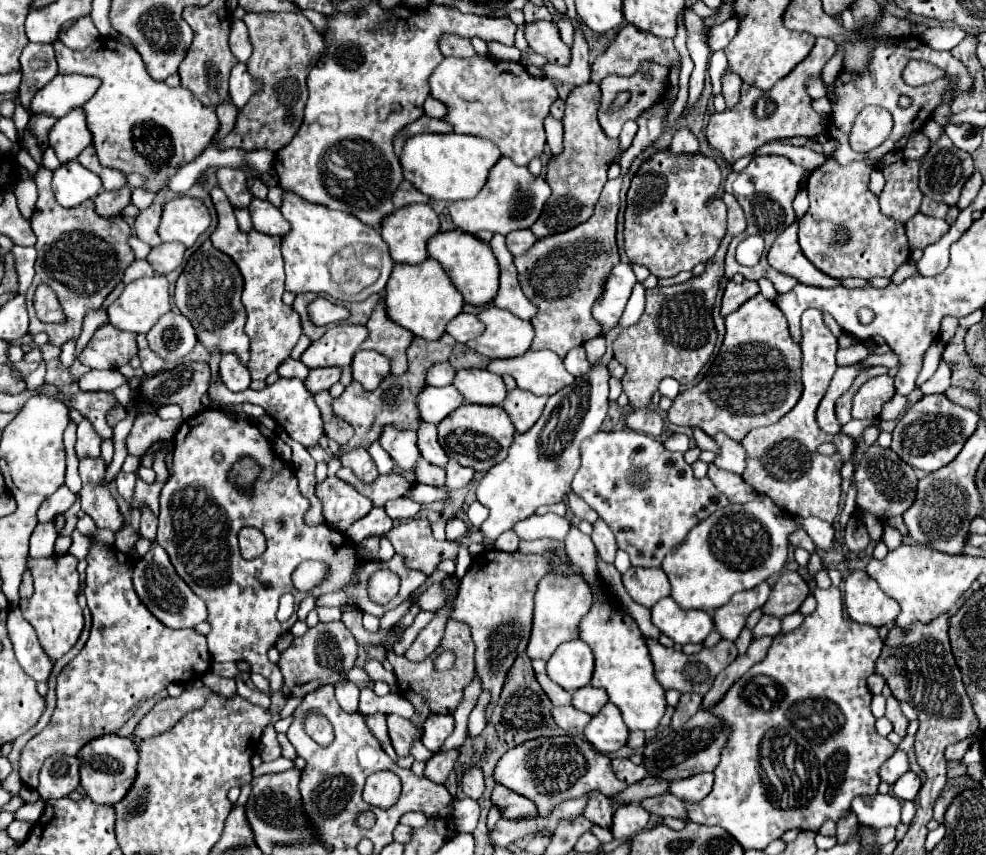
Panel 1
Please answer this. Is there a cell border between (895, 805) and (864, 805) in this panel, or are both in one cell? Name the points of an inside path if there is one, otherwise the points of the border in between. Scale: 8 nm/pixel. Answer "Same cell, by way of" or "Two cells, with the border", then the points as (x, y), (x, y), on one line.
Same cell, by way of (878, 811)

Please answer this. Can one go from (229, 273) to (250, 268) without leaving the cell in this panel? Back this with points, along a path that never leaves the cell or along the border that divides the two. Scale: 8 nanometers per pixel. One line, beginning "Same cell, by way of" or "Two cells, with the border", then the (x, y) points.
Two cells, with the border (210, 240), (215, 248), (228, 254), (228, 257), (231, 257), (233, 262), (239, 267), (244, 278), (242, 303), (246, 310)

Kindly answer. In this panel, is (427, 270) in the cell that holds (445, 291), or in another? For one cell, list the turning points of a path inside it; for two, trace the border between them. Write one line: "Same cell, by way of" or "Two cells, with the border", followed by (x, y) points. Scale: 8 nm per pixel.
Same cell, by way of (440, 279)

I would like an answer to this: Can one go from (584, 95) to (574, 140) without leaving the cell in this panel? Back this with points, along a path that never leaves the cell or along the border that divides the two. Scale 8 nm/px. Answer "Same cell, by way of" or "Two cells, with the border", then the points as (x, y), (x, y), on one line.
Same cell, by way of (581, 120)

